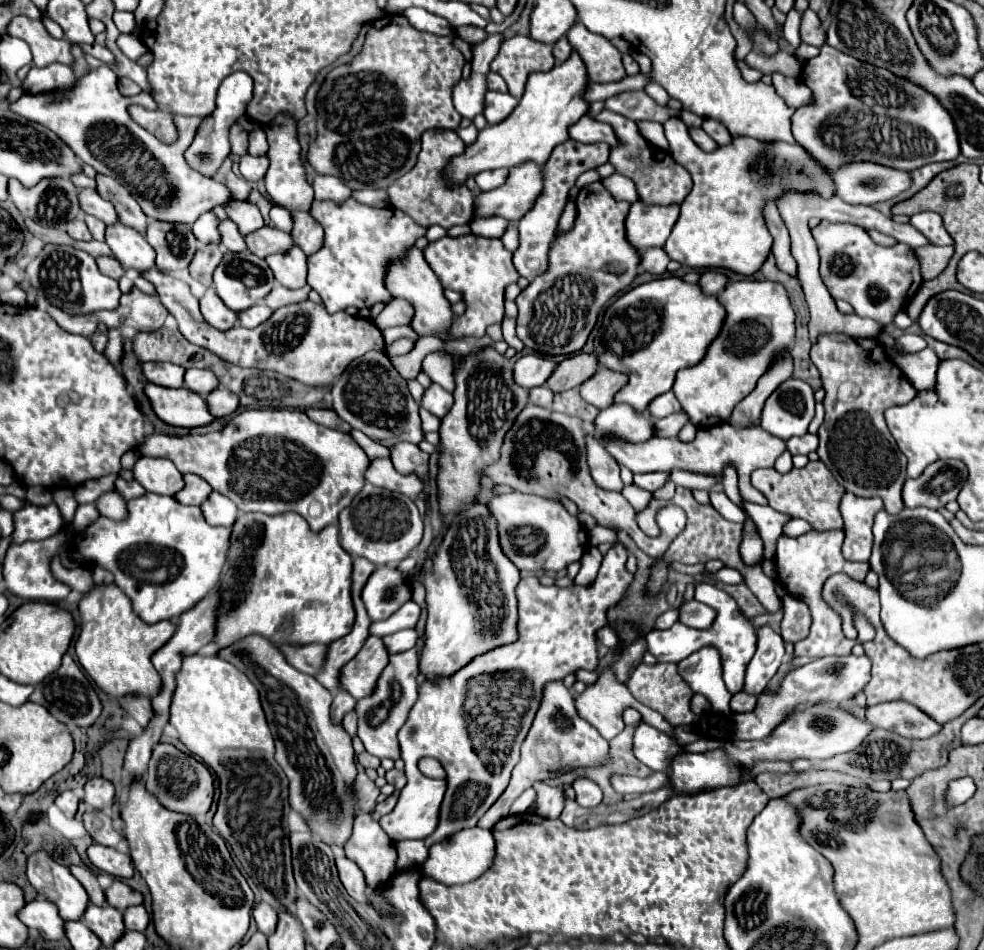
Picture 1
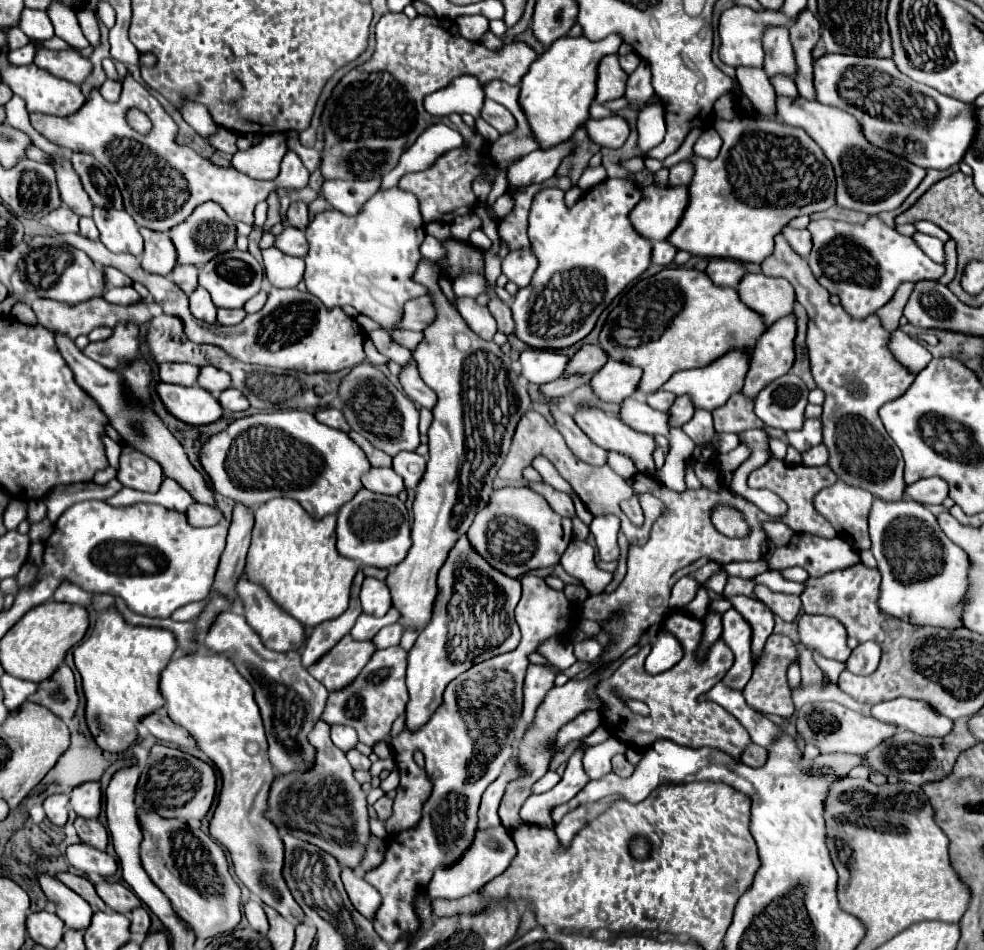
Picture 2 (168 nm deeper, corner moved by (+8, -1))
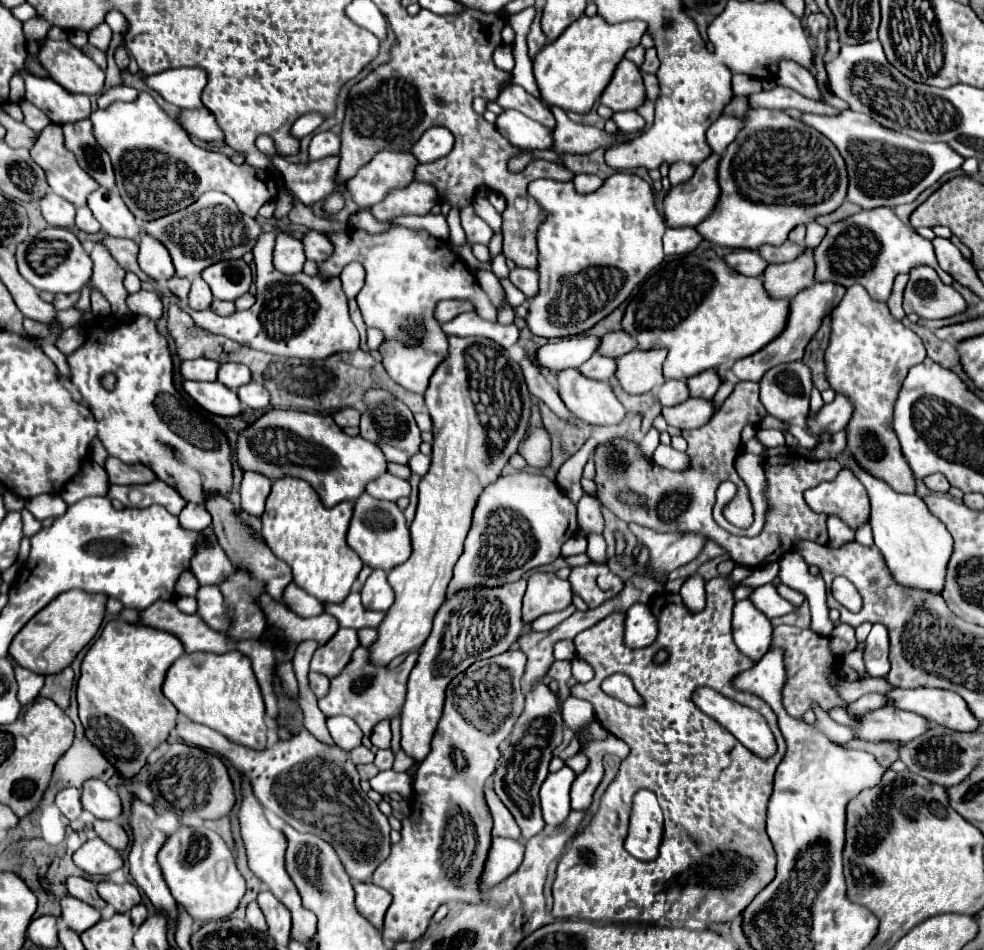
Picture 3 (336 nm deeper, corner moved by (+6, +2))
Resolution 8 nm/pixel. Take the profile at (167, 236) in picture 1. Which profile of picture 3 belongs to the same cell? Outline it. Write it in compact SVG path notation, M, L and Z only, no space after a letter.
M147 235L141 237L137 263L155 281L171 279L175 275L175 267L171 263L171 257L169 257L165 245L159 245L159 241L155 241L153 237L147 237Z

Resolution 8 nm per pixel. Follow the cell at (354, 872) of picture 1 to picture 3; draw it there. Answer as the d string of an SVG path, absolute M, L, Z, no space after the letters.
M355 883L355 903L363 917L367 917L379 931L383 929L383 917L391 905L391 895L373 883Z

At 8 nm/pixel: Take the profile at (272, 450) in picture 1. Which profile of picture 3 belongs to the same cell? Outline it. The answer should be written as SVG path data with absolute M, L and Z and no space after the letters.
M273 409L259 417L239 435L235 457L243 471L255 469L271 477L271 481L281 475L303 477L329 507L341 501L359 499L365 485L387 471L387 459L377 445L361 435L345 435L329 415L295 409Z

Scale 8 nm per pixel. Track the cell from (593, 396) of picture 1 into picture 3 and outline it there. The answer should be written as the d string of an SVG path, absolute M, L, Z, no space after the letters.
M635 349L617 361L617 373L621 387L627 393L647 393L665 383L663 377L663 361L667 357L667 349Z

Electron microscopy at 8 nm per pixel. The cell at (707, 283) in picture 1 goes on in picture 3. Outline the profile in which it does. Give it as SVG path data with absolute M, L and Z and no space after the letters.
M739 249L739 251L733 251L725 257L727 265L735 267L739 273L743 275L763 275L765 267L769 265L767 261L763 261L763 257L759 257L759 253L751 251L751 249Z

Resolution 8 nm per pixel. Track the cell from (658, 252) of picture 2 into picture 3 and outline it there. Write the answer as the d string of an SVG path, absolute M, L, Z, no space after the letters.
M667 227L663 245L665 255L683 255L697 249L697 245L703 241L703 237L697 233L695 227Z

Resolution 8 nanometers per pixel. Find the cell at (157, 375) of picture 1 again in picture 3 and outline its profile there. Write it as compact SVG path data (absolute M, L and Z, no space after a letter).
M193 359L193 361L183 361L181 363L181 373L185 379L195 379L195 381L215 381L219 371L219 363L211 359Z

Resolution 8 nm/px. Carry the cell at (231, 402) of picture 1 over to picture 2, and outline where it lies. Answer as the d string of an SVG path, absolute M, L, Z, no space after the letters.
M227 388L217 396L217 402L221 404L221 408L225 412L239 412L239 410L247 410L249 402L245 400L245 396L241 392L237 392L235 388Z

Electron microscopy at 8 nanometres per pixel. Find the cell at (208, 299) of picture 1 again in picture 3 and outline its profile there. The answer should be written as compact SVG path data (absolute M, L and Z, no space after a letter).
M195 277L189 291L189 307L203 311L211 307L211 301L213 301L213 293L207 289L207 283L201 277Z

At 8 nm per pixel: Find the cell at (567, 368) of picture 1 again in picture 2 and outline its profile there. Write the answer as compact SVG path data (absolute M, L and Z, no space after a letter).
M583 346L575 356L569 358L569 364L563 372L563 376L585 376L595 374L603 364L607 362L605 352L601 352L599 346Z

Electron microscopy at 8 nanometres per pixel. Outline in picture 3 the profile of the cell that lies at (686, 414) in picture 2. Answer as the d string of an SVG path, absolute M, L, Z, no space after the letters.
M707 369L689 377L687 385L691 389L691 397L713 397L721 385L721 377L717 369Z

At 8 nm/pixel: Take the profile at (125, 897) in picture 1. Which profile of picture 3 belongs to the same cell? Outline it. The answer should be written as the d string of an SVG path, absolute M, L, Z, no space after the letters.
M101 881L97 885L99 895L115 907L117 913L127 913L131 907L135 907L137 903L141 903L141 893L139 887L133 883L111 883L111 881Z

